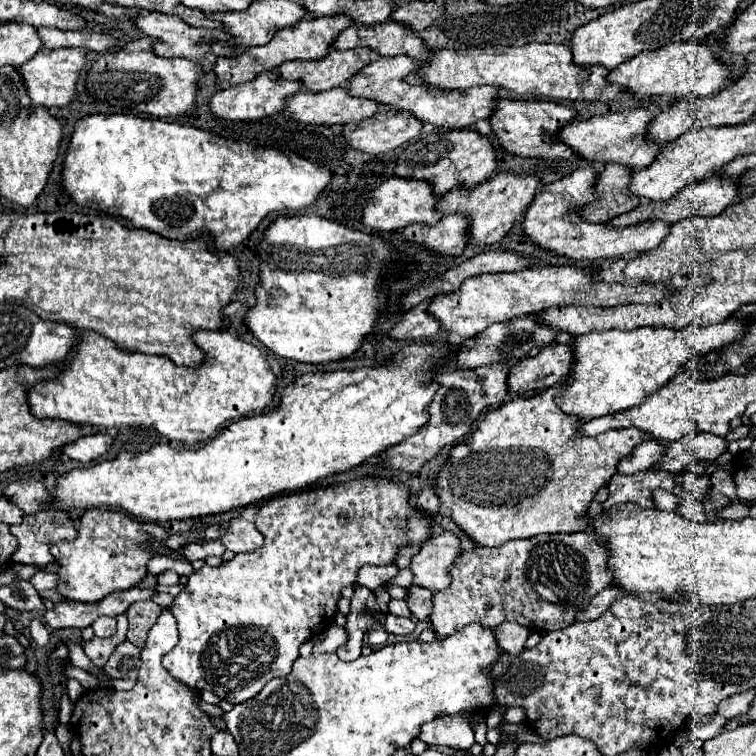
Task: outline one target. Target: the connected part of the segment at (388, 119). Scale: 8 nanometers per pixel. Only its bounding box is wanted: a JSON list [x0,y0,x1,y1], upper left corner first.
[343,111,423,155]

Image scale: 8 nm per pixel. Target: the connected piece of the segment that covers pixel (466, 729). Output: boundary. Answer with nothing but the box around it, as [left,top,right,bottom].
[417,715,475,749]

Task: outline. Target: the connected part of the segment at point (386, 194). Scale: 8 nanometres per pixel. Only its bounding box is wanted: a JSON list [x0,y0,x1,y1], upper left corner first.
[363,177,441,233]

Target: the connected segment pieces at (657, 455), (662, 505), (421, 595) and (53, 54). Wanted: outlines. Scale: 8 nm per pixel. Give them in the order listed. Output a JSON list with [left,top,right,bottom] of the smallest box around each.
[[617,439,663,475],[653,489,681,513],[407,587,433,621],[17,49,85,107]]

